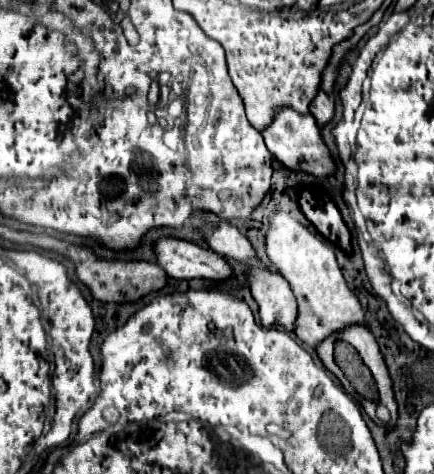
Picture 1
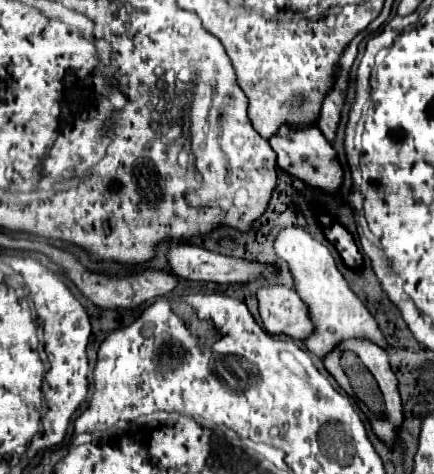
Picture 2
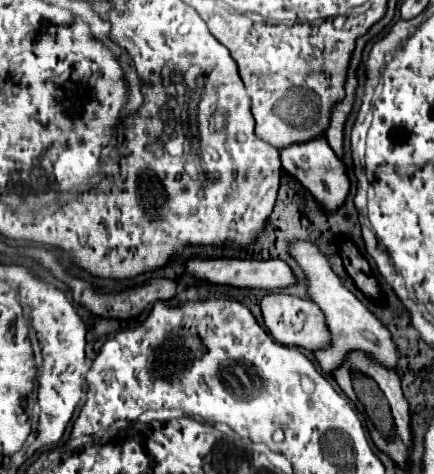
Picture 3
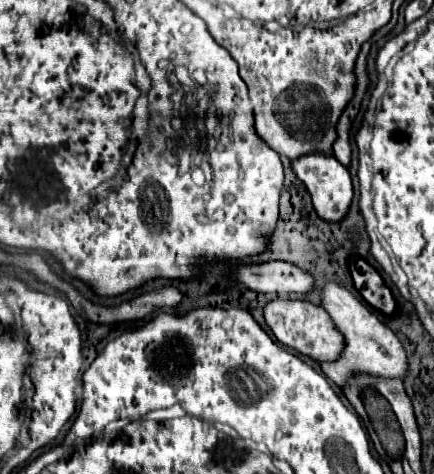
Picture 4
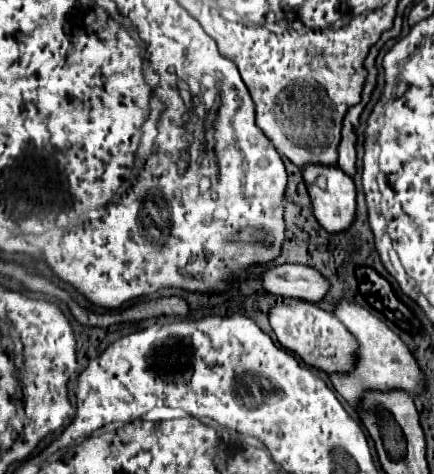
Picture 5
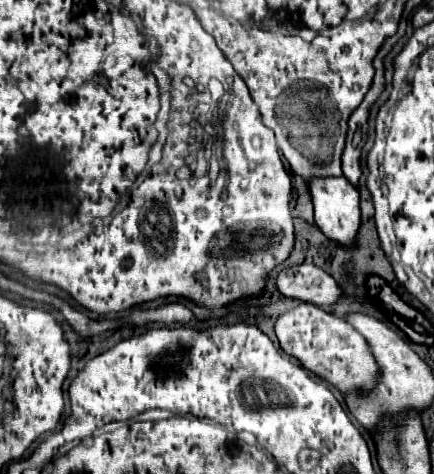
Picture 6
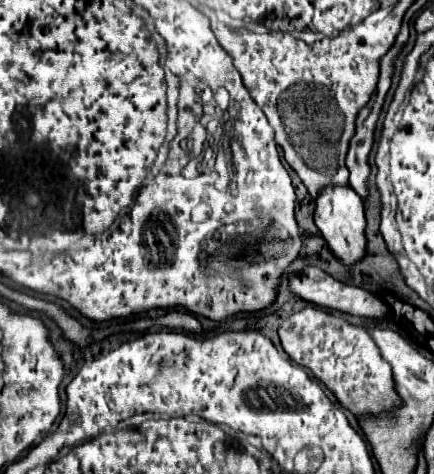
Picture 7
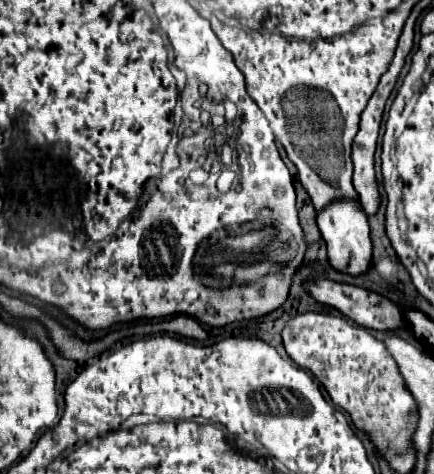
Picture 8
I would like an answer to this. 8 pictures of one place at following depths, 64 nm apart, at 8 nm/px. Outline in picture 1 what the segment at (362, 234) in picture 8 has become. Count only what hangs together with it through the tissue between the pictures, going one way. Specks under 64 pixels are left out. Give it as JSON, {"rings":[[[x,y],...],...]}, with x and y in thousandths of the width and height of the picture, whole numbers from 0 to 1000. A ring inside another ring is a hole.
{"rings":[[[654,224],[645,228],[627,257],[599,278],[618,316],[668,359],[696,359],[696,363],[710,363],[710,367],[724,367],[724,371],[756,371],[770,363],[770,342],[760,333],[760,321],[756,312],[747,308],[742,291],[737,291],[737,274],[728,283],[728,249],[719,241],[691,241],[682,236],[677,228],[668,224]]]}

